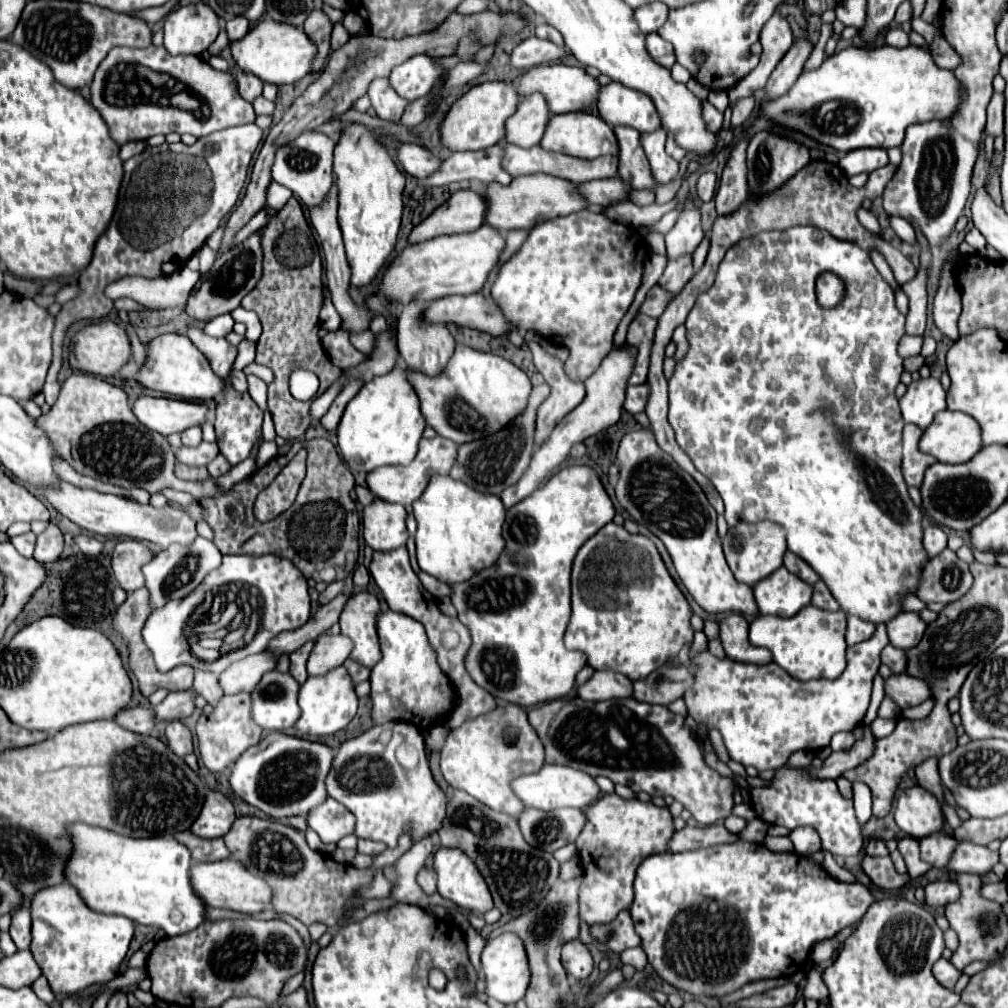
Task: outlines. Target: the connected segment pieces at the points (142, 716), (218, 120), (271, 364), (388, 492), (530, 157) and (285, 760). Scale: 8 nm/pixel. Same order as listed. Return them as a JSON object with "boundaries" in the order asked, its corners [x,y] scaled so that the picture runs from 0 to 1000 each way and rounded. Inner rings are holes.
{"boundaries":[[[[126,701],[126,703],[118,705],[114,709],[114,717],[126,725],[142,727],[142,729],[154,721],[150,703],[142,703],[142,701]]],[[[154,45],[146,49],[110,49],[94,70],[90,102],[106,122],[108,134],[116,144],[144,140],[170,130],[201,136],[217,128],[253,120],[251,104],[237,94],[227,70],[215,70],[195,55],[172,57],[164,47]]],[[[289,195],[281,207],[277,207],[267,221],[255,229],[259,235],[261,247],[261,275],[253,283],[253,287],[239,299],[243,307],[255,311],[261,322],[261,330],[255,338],[255,354],[253,360],[263,362],[271,368],[273,376],[267,380],[265,402],[271,412],[273,428],[277,434],[291,438],[303,432],[309,422],[307,402],[309,398],[293,398],[287,390],[287,370],[293,366],[311,368],[318,382],[314,392],[320,392],[340,370],[332,364],[322,350],[316,334],[316,309],[320,303],[320,261],[316,253],[316,243],[311,235],[311,227],[305,221],[299,201]]],[[[436,432],[430,436],[418,436],[416,447],[406,461],[402,461],[402,463],[376,463],[376,465],[368,467],[364,471],[364,483],[378,497],[396,499],[400,503],[406,503],[410,497],[414,497],[418,493],[428,471],[445,469],[445,465],[451,459],[451,453],[453,453],[453,439],[449,439],[447,436],[441,436]]],[[[497,142],[499,146],[499,168],[507,174],[507,176],[515,176],[515,174],[527,174],[527,172],[543,172],[549,176],[557,176],[568,182],[582,182],[588,178],[598,178],[598,176],[610,176],[612,174],[612,156],[608,158],[608,154],[598,154],[592,158],[572,158],[572,156],[564,156],[559,152],[545,152],[539,146],[531,144],[527,148],[519,148],[513,146],[509,142]]],[[[267,727],[255,741],[245,743],[229,763],[229,783],[243,797],[259,803],[271,813],[305,809],[324,793],[322,771],[328,763],[330,745],[313,735],[303,735],[283,727]]]]}

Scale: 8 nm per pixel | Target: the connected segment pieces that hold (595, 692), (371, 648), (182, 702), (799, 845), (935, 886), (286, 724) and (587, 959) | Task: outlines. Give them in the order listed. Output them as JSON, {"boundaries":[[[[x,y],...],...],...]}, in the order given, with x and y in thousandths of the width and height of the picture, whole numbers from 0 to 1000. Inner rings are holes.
{"boundaries":[[[[590,666],[584,676],[572,680],[572,691],[582,695],[600,695],[606,691],[626,691],[626,674],[610,666]]],[[[354,588],[344,594],[336,612],[338,628],[350,636],[348,654],[356,660],[370,664],[378,654],[372,614],[376,608],[376,596],[368,588]]],[[[178,686],[168,688],[158,699],[150,701],[154,707],[154,717],[158,715],[172,715],[172,713],[184,713],[191,707],[191,686]]],[[[791,820],[783,826],[785,836],[789,838],[789,846],[791,848],[805,848],[809,844],[814,842],[814,833],[811,824],[805,820]]],[[[947,872],[926,874],[918,880],[920,898],[924,898],[924,900],[936,900],[943,894],[949,894],[951,888],[953,888],[953,884],[951,884],[951,876],[947,876]]],[[[275,664],[263,668],[249,688],[249,711],[263,725],[283,725],[293,719],[299,709],[295,699],[297,678]]],[[[566,934],[559,939],[557,955],[561,963],[572,973],[580,973],[588,963],[588,949],[582,938],[578,938],[576,934]]]]}

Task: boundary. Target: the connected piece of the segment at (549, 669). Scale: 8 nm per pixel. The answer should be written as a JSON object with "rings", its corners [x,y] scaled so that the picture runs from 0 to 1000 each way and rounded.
{"rings":[[[580,461],[559,463],[531,489],[503,507],[499,519],[501,545],[495,555],[459,578],[445,578],[447,598],[455,608],[455,616],[467,628],[461,664],[483,688],[517,701],[529,701],[539,695],[555,693],[568,684],[570,670],[580,660],[580,650],[576,646],[564,646],[559,640],[559,628],[566,610],[566,559],[574,543],[606,517],[608,511],[608,499],[588,465]]]}

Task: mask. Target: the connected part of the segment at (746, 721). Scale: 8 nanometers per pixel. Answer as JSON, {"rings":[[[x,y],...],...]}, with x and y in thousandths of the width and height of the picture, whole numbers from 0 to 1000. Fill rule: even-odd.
{"rings":[[[872,618],[868,624],[868,630],[856,638],[840,642],[840,662],[834,668],[832,674],[822,676],[822,674],[813,674],[813,676],[803,676],[803,678],[793,678],[781,670],[775,662],[769,662],[769,658],[761,660],[745,660],[745,658],[733,658],[725,654],[713,654],[705,650],[701,644],[691,646],[684,658],[680,660],[684,670],[688,672],[688,680],[680,686],[680,695],[684,709],[693,717],[699,719],[701,725],[711,723],[717,731],[717,737],[725,749],[727,755],[739,759],[739,761],[749,761],[751,765],[761,765],[761,763],[773,763],[779,759],[785,747],[801,743],[801,745],[813,745],[822,739],[824,731],[832,725],[844,725],[850,721],[862,701],[862,691],[864,691],[864,680],[866,672],[872,666],[872,648],[874,644],[882,638],[878,620]]]}

